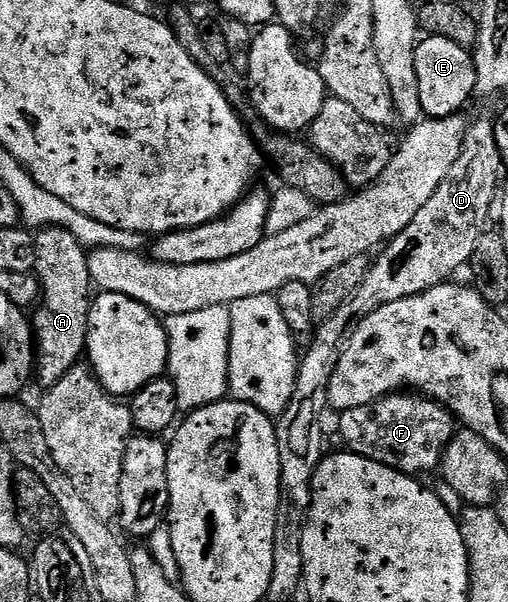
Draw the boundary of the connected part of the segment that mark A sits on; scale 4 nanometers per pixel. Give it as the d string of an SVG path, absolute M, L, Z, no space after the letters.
M41 228L35 233L36 266L34 275L40 281L40 299L30 323L34 333L34 376L41 389L48 389L73 365L81 363L88 347L88 319L94 299L88 252L68 228Z

